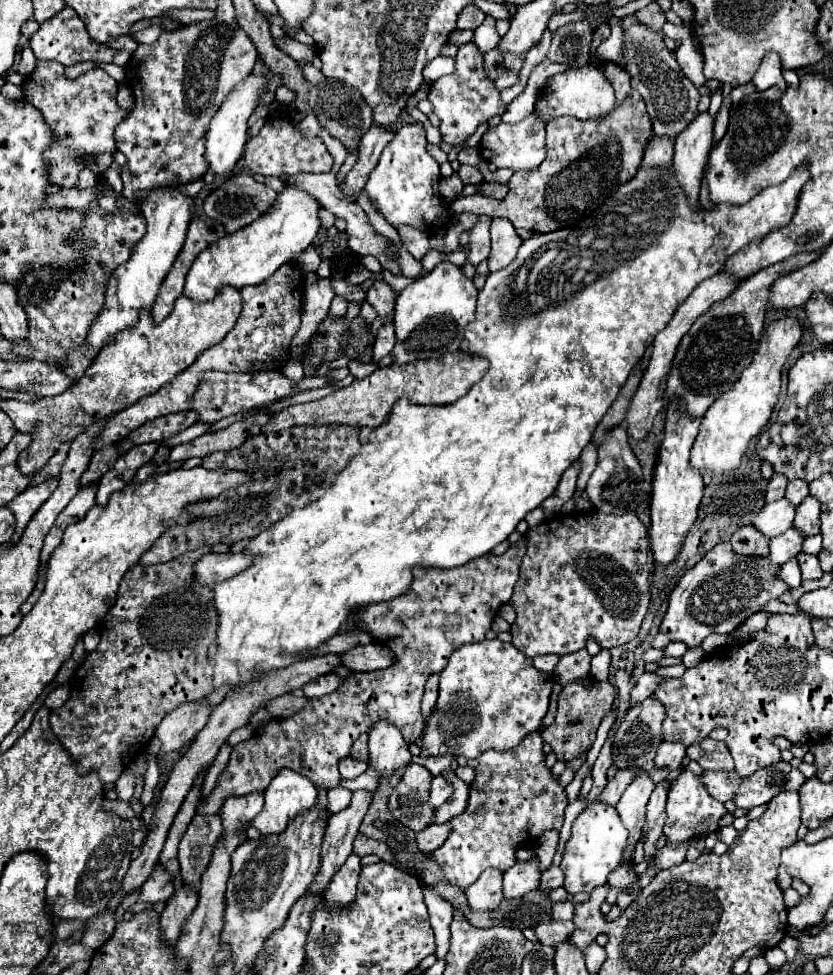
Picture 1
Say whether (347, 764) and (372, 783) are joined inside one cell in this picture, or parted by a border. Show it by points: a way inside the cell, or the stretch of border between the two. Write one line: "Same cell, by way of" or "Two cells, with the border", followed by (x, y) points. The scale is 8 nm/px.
Two cells, with the border (341, 779), (357, 779), (360, 775), (362, 775), (362, 773), (364, 773), (364, 771), (366, 771), (366, 769), (368, 768), (368, 764)

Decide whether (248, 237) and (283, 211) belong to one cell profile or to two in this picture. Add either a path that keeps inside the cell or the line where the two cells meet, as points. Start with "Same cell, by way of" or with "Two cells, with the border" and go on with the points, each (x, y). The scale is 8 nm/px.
Same cell, by way of (251, 237)

